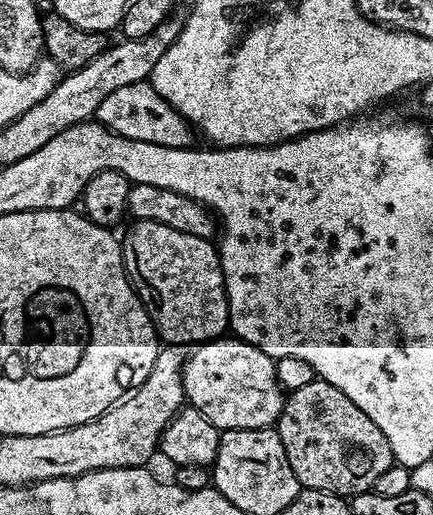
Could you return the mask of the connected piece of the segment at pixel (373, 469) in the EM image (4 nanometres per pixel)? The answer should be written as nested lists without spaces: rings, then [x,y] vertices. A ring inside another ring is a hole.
[[[316,379],[305,383],[305,387],[297,387],[286,394],[277,422],[277,432],[285,447],[285,455],[289,455],[289,467],[293,467],[293,475],[297,475],[300,486],[305,489],[340,495],[365,493],[374,490],[381,474],[396,464],[389,439],[381,435],[381,427],[377,427],[377,423],[373,423],[373,419],[369,419],[369,415],[365,415],[357,403],[353,403],[327,381]]]

